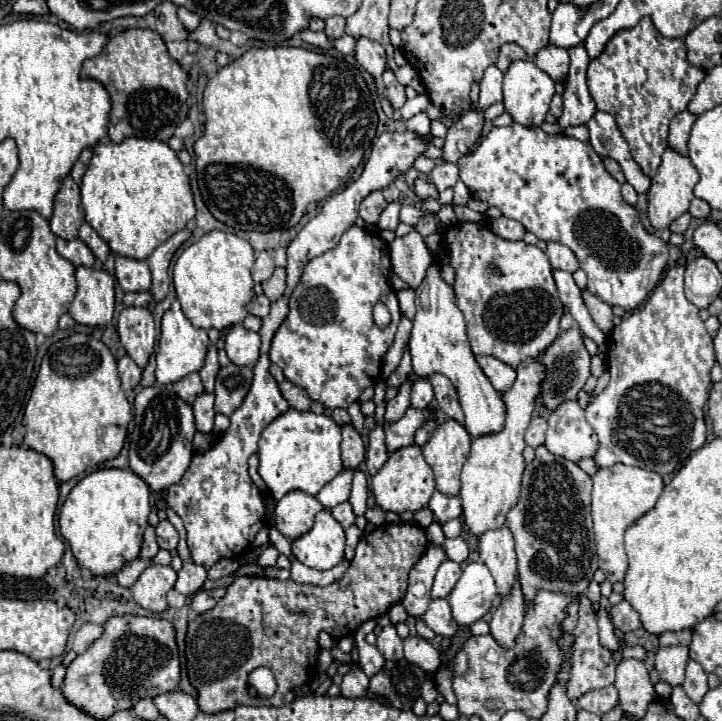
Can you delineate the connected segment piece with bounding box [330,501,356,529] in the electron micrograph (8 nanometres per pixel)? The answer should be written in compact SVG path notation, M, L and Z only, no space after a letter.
M346 501L346 503L340 503L340 505L336 505L334 509L330 509L330 513L334 515L334 519L346 529L346 527L350 527L350 525L354 525L354 521L356 521L356 515L354 515L354 511L352 511L352 505Z

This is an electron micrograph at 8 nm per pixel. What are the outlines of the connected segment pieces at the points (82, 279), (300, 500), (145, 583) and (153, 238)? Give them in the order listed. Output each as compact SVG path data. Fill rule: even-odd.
M76 267L78 291L70 305L70 317L80 325L106 325L114 313L114 279L104 269Z
M290 491L276 503L276 527L288 539L296 541L314 525L314 515L324 507L312 495Z
M150 565L138 581L130 587L134 601L152 611L152 613L162 613L166 605L166 593L174 587L176 583L176 573L172 567L164 565Z
M128 137L122 143L96 145L80 185L86 221L122 257L148 259L152 251L194 219L190 181L176 153L164 141Z

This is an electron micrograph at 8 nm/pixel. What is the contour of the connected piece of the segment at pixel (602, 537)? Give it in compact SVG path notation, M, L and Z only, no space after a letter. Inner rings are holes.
M614 465L608 469L600 469L594 477L594 489L592 489L592 519L594 519L594 541L596 541L596 553L600 557L600 569L604 571L606 579L610 583L624 581L624 575L628 571L628 557L624 551L624 533L634 521L638 521L646 511L650 511L664 487L664 481L658 473L646 471L640 467L628 467L628 465Z

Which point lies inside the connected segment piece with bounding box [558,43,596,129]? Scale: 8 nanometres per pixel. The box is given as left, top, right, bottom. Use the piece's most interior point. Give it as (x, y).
(579, 107)

